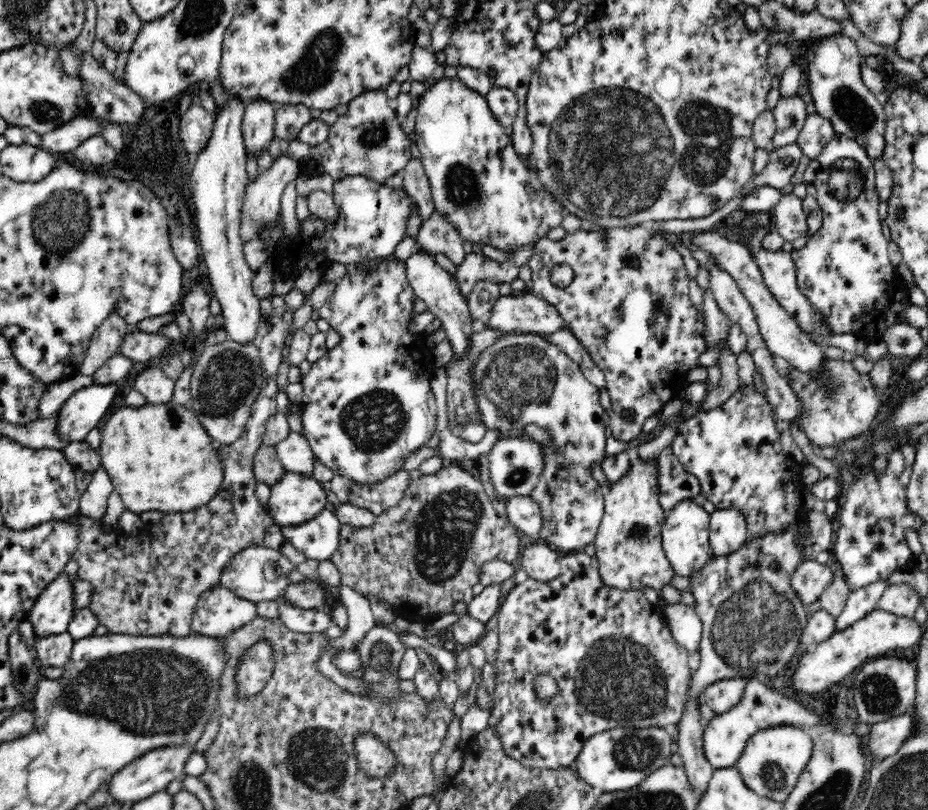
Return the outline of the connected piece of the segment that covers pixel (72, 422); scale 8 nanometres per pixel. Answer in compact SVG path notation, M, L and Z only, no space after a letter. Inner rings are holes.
M93 384L74 392L55 413L59 440L85 441L89 432L108 414L116 391L116 384Z

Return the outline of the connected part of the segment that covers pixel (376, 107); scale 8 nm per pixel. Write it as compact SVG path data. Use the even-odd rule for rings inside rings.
M366 91L352 98L347 104L347 112L340 115L330 125L329 135L322 144L313 146L308 162L321 167L316 174L330 174L334 180L344 176L363 174L380 184L392 174L402 171L413 156L410 149L412 141L402 130L401 118L385 91Z

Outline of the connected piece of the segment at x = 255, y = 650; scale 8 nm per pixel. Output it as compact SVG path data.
M262 642L249 648L243 654L243 661L237 670L237 690L241 696L252 696L264 688L268 678L272 676L272 649L270 644Z

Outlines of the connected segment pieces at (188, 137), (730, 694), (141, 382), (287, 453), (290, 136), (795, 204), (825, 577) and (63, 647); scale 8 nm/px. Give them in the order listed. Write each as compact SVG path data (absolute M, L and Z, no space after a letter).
M193 103L184 114L180 123L179 134L185 152L198 154L212 136L213 113L202 105Z
M724 678L714 684L708 684L700 694L700 698L715 714L722 714L740 702L745 686L744 678Z
M156 366L146 368L136 378L134 389L140 392L149 404L167 404L172 401L175 380Z
M290 432L282 442L278 442L274 447L285 471L303 477L313 476L315 454L302 434Z
M302 104L277 105L274 134L287 143L296 141L301 128L313 118L310 115L310 109Z
M792 191L781 195L774 207L774 218L774 226L785 241L794 242L800 236L811 236L808 232L803 200L796 197Z
M815 559L801 562L790 574L790 588L798 595L804 605L819 600L822 590L830 584L835 574L826 565L819 564Z
M68 633L36 640L35 648L38 664L42 669L47 666L63 668L64 664L67 664L68 660L70 660L74 644L75 641Z

